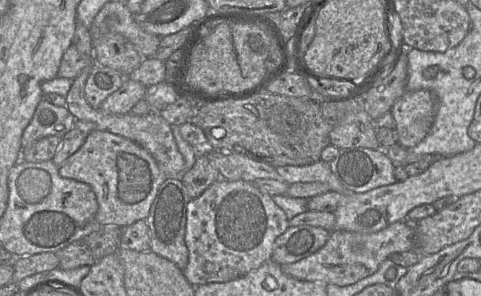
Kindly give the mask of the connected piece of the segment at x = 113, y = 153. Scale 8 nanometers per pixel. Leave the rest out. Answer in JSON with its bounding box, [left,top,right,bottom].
[59,130,166,228]

